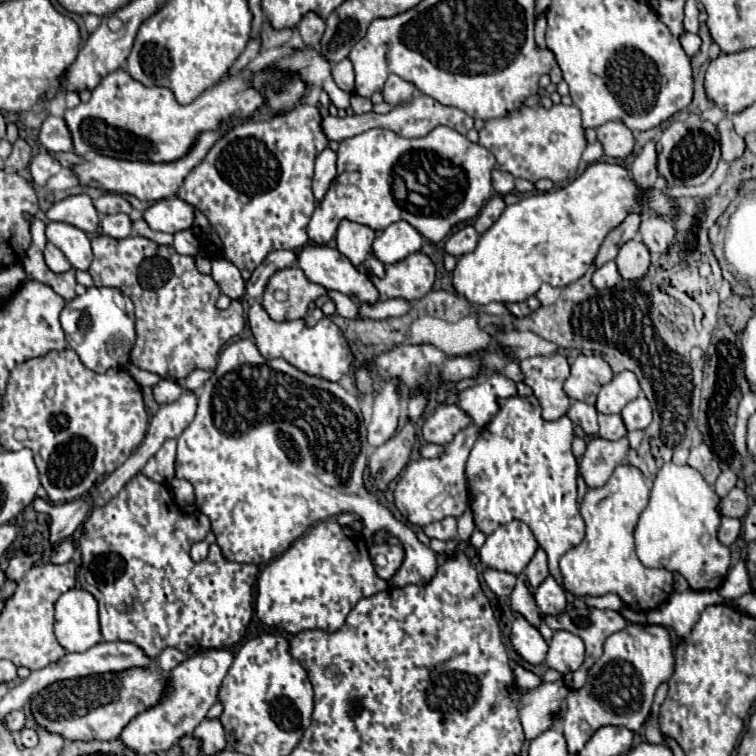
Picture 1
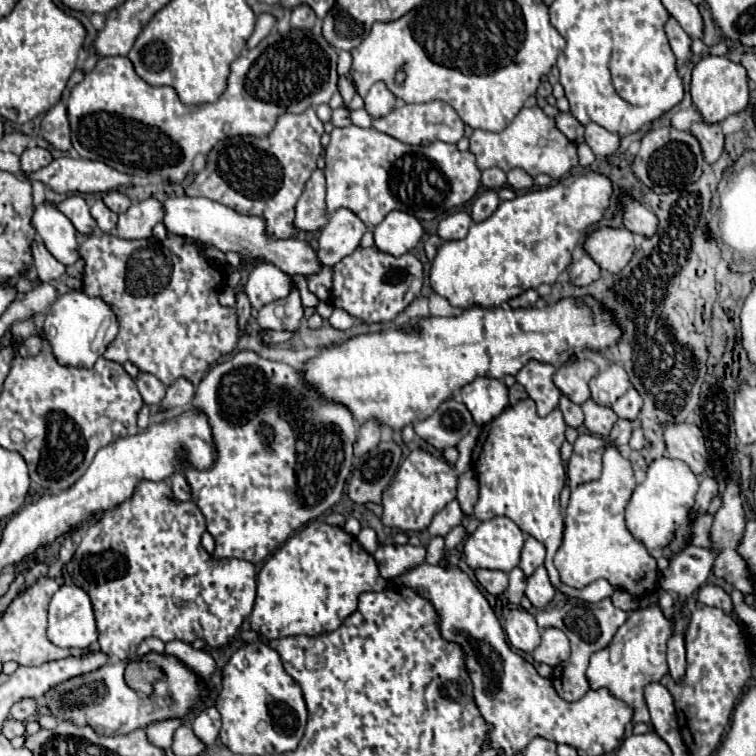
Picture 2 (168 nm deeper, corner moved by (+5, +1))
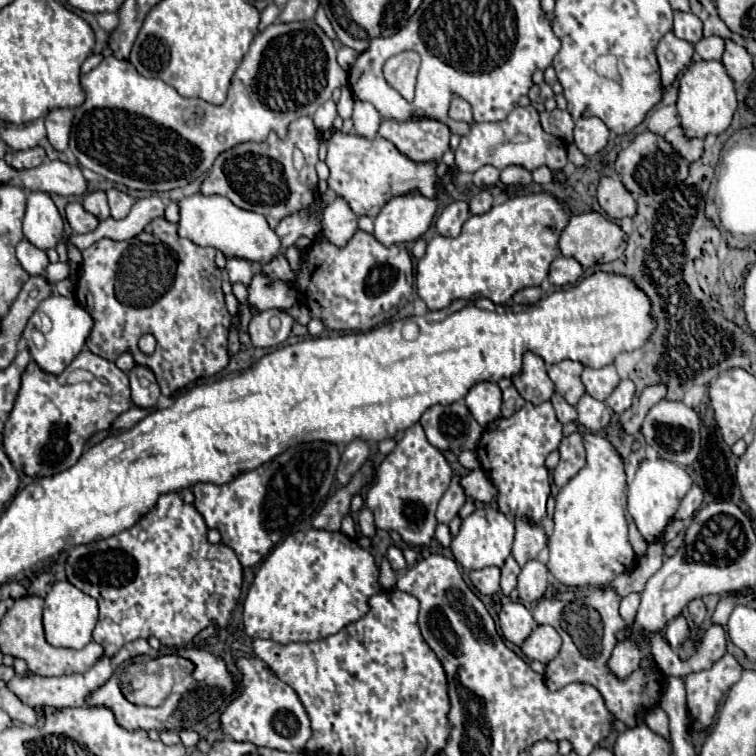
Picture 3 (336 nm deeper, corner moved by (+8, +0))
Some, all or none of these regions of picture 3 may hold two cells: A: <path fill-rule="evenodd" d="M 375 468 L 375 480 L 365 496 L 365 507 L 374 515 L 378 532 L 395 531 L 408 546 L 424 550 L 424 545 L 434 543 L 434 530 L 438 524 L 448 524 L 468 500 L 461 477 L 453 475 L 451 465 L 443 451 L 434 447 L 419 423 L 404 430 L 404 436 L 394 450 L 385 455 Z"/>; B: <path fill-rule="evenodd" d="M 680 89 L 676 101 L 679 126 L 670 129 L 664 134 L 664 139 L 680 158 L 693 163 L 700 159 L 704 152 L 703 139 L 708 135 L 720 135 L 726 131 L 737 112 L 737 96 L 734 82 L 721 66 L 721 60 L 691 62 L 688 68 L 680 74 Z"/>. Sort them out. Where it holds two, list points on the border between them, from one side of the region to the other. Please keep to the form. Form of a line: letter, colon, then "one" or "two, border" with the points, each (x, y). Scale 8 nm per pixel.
A: two, border (453, 475), (436, 505), (435, 519), (439, 523)
B: two, border (679, 126), (686, 136), (698, 137), (702, 140)

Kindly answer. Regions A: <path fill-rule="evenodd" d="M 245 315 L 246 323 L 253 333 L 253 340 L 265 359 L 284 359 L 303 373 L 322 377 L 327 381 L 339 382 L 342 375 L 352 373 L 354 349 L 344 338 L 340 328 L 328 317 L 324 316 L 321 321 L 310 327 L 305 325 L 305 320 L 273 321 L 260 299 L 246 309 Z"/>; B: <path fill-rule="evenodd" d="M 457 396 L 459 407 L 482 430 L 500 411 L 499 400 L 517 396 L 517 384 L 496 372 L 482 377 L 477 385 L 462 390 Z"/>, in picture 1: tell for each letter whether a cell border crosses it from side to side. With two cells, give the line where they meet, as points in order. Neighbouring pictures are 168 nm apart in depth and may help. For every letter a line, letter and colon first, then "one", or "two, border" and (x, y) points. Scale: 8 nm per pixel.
A: one
B: one

